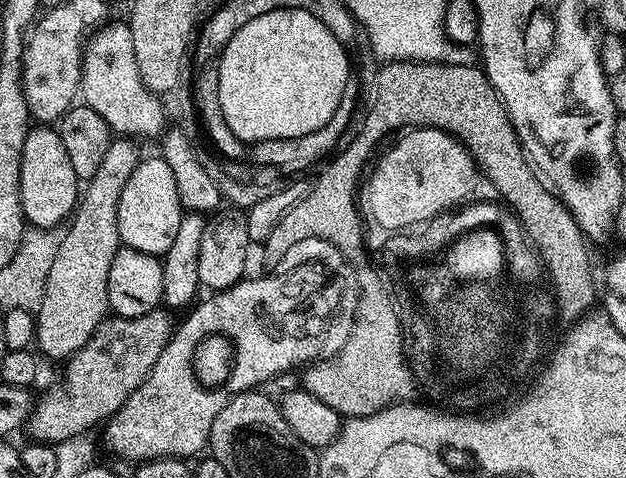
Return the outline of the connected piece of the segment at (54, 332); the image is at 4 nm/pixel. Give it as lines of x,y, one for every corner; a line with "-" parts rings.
119,135
112,140
109,151
105,151
105,159
101,159
101,167
97,167
97,175
86,178
85,184
82,186
81,196
76,204
74,214
66,226
66,229
68,228
67,234
64,232
59,238
57,259
53,259
53,267
49,267
49,279
43,292
43,304
37,310
37,345
38,348
43,348
44,354
42,353
42,356
44,358
46,358
45,356
60,357
60,359
72,357
78,349
85,347
85,343
89,343
89,339
95,334
96,327
108,316
107,292
109,291
109,267
113,267
113,255
117,255
117,251
121,247
119,228
117,227
117,203
121,199
121,191
125,191
125,183
129,183
129,175
133,175
133,171
137,171
141,160
141,152
139,153
138,147
133,142
135,141
127,135

